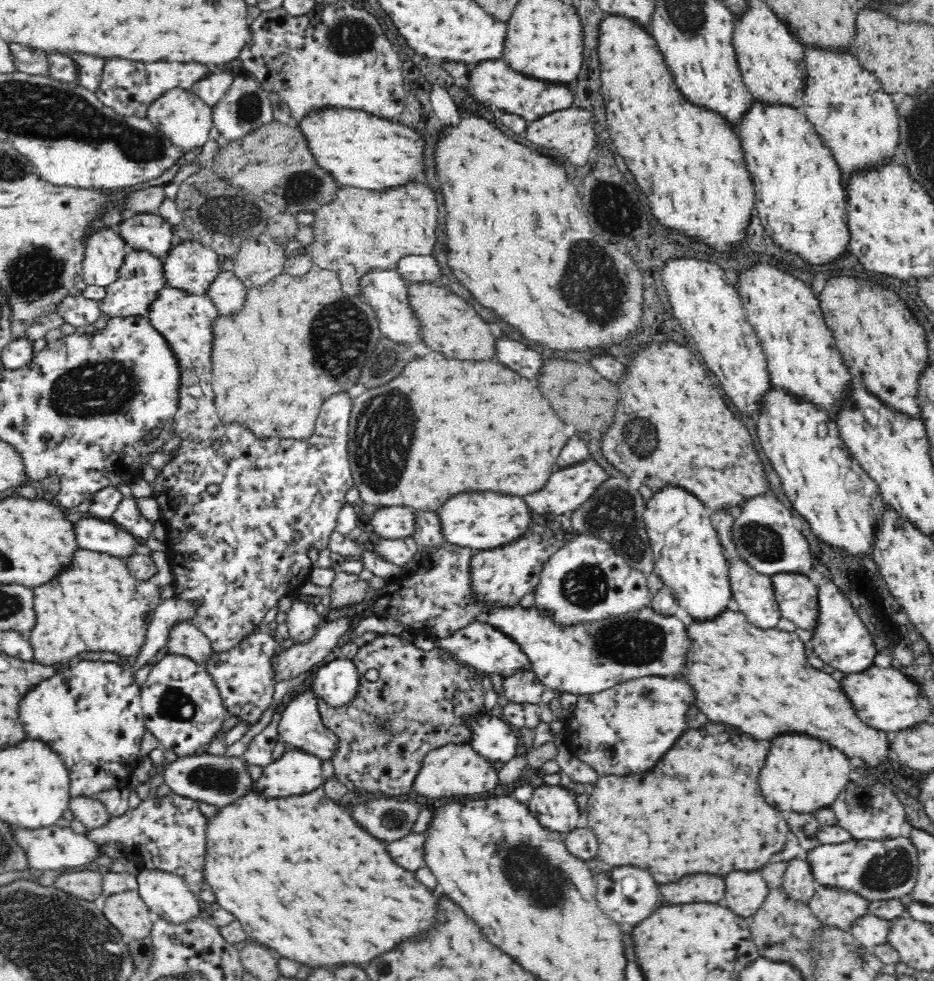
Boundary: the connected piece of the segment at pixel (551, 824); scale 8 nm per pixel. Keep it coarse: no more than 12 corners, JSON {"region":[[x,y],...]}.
{"region":[[564,783],[536,787],[527,805],[548,830],[578,826],[576,794]]}

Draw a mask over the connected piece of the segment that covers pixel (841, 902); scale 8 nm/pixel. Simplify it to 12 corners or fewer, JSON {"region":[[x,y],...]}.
{"region":[[819,885],[809,905],[826,927],[852,932],[872,914],[862,895]]}

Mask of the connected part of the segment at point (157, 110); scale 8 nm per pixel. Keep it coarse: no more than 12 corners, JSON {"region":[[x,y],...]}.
{"region":[[167,90],[146,117],[174,145],[202,148],[213,109],[190,90]]}

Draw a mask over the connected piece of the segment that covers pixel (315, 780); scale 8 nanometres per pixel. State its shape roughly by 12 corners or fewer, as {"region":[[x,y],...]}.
{"region":[[289,748],[253,791],[270,800],[311,793],[322,761]]}

